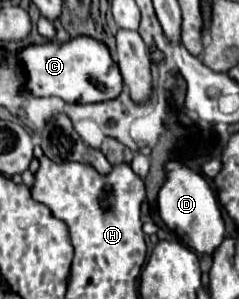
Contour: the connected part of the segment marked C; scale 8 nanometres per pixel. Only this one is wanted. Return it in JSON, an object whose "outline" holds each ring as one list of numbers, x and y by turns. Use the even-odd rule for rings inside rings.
{"outline":[[88,36,72,38,66,44,44,42,40,46,28,46,18,54,18,64,24,68,24,72,28,76,28,86,32,90,32,94,36,94,36,96,58,96,70,104,92,104,92,102,114,100,120,96,122,86,124,86,118,64,114,60,110,60,108,46,104,42,100,42,96,38,88,38]]}

